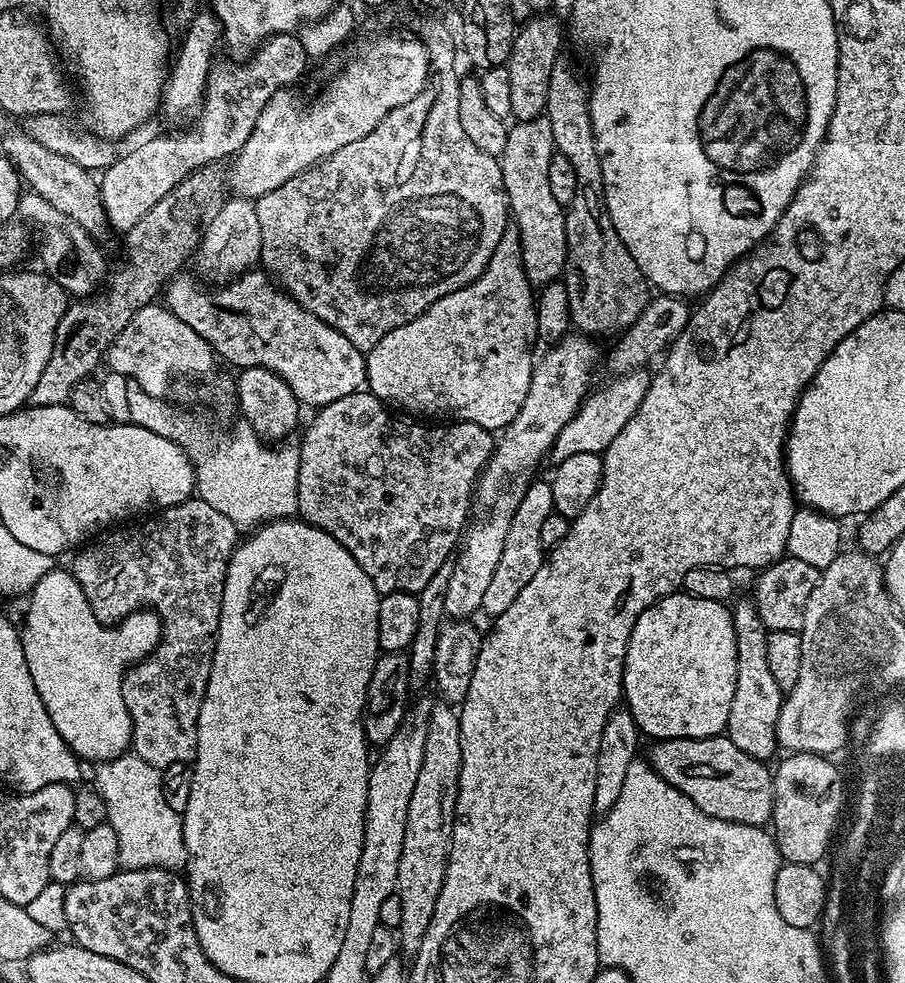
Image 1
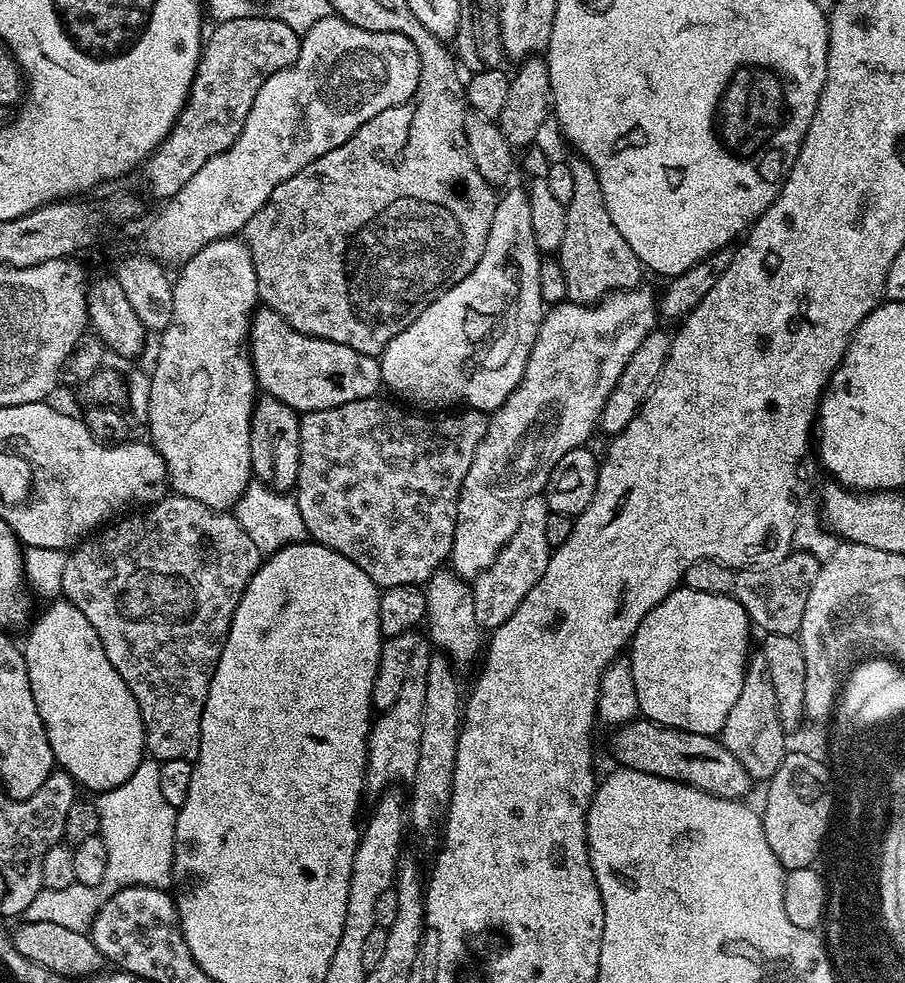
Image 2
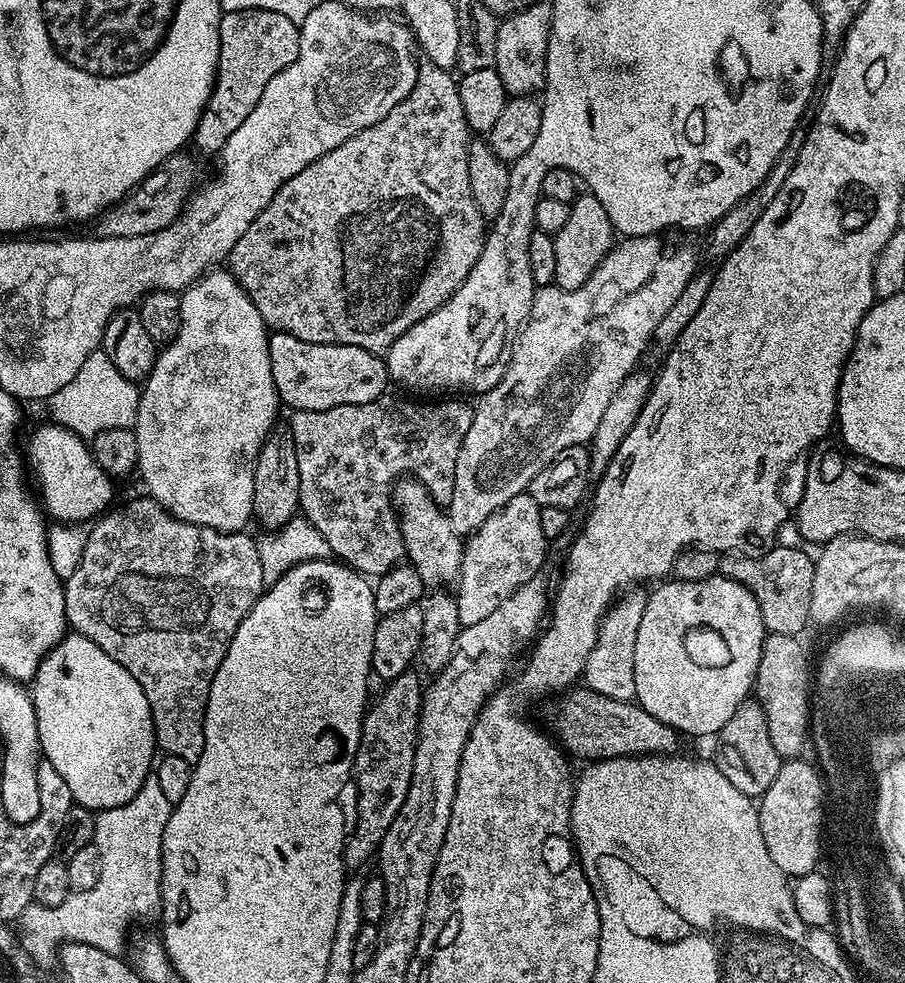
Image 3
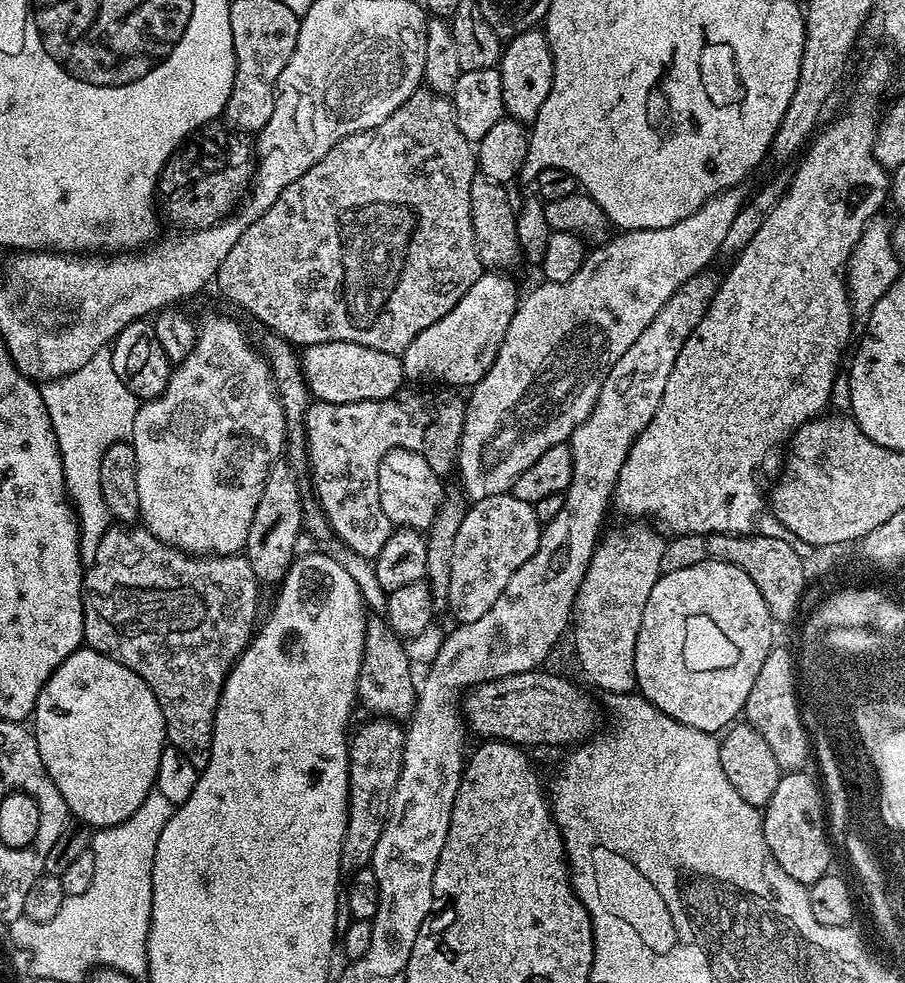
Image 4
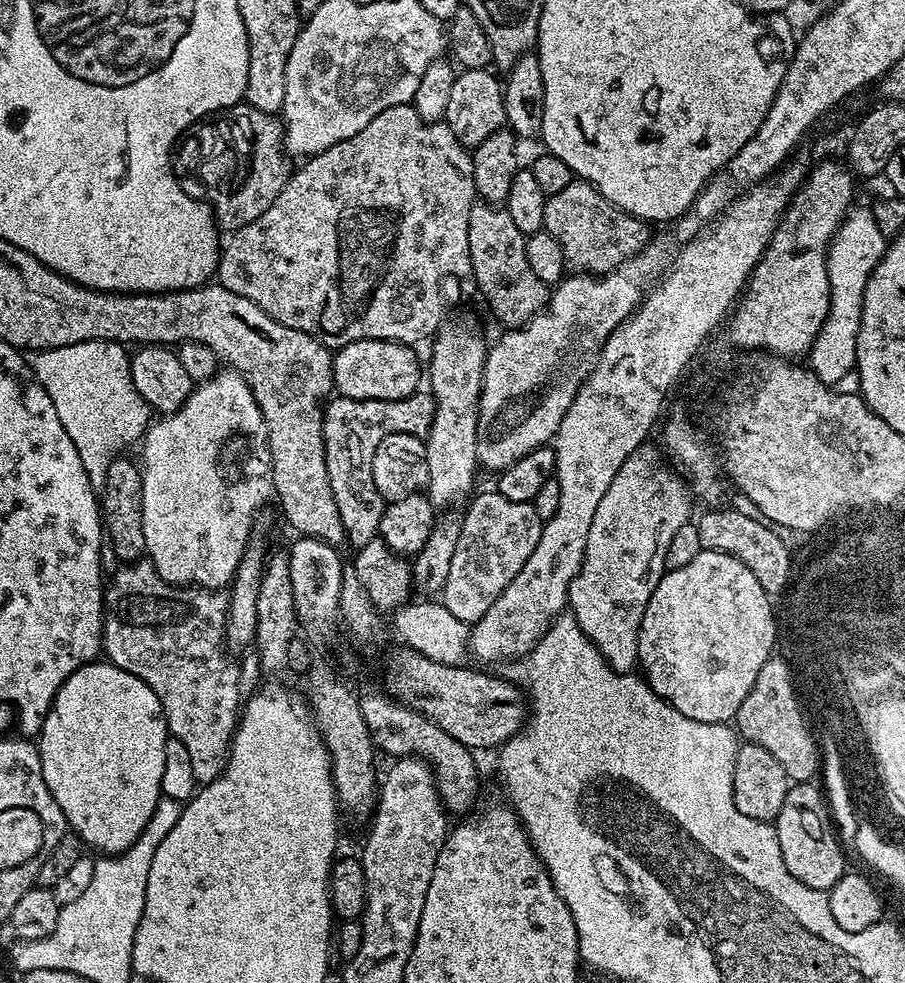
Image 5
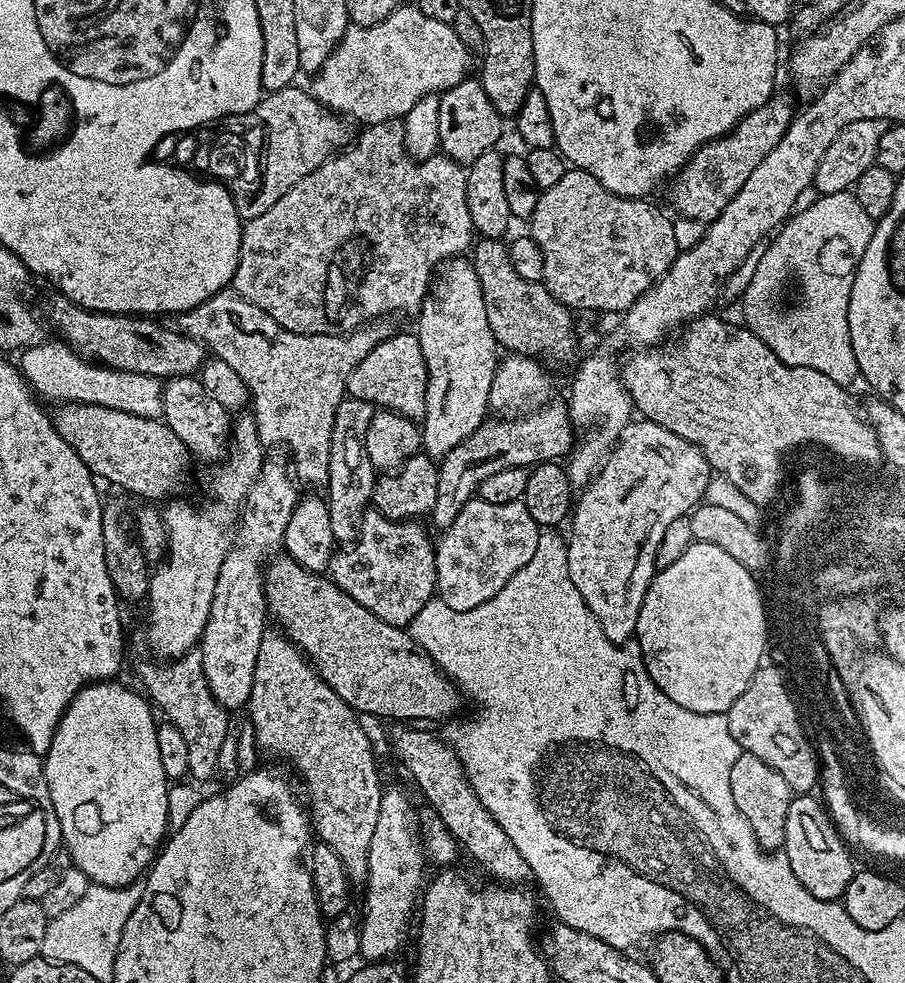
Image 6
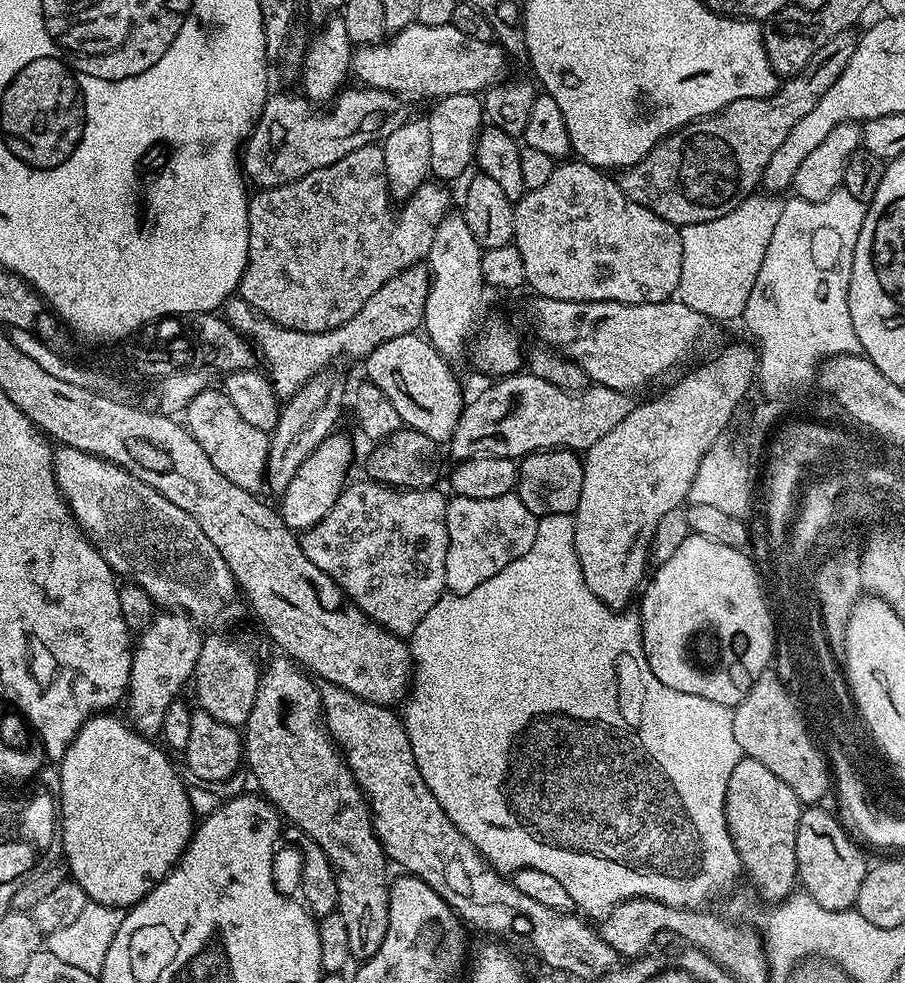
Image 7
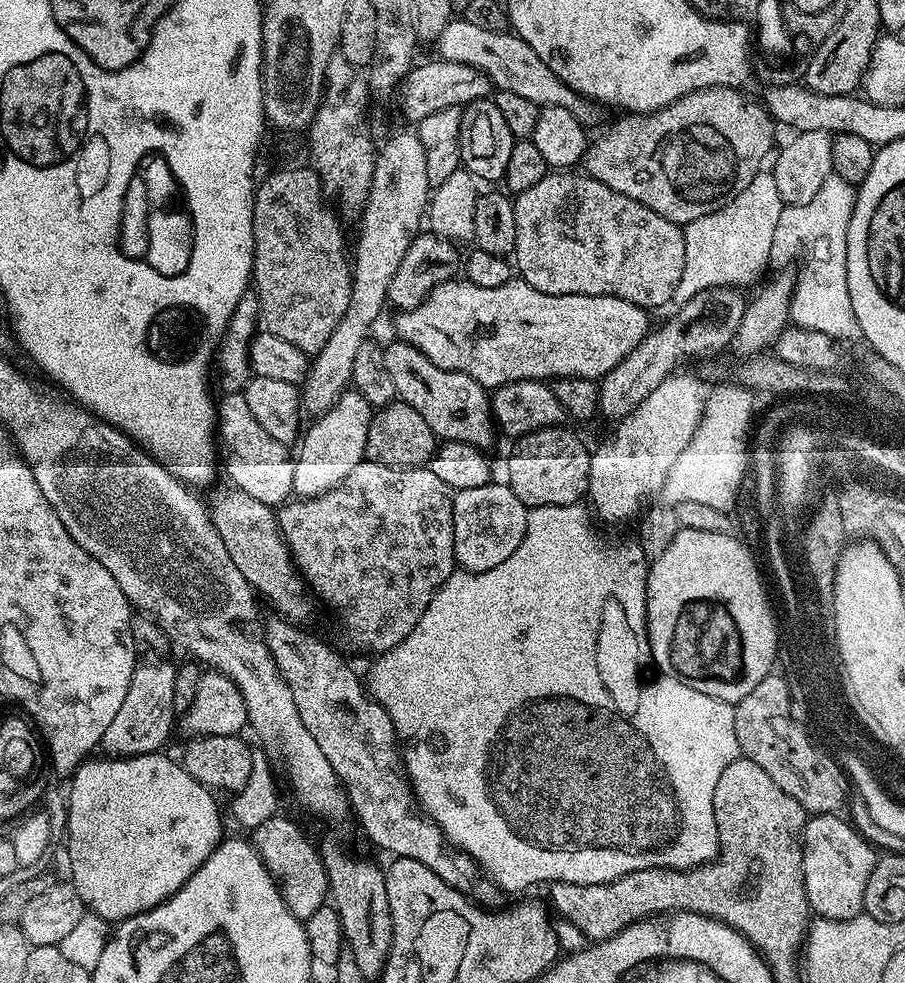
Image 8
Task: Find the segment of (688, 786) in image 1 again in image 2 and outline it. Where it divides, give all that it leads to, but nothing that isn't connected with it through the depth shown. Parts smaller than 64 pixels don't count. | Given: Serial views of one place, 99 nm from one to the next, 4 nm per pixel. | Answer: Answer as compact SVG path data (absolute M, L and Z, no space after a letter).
M643 718L619 725L617 732L620 733L612 740L612 752L620 768L654 774L663 780L677 780L680 784L689 784L720 800L744 800L747 792L754 787L754 781L746 774L742 762L738 762L738 758L726 750L724 741L716 736L667 728Z

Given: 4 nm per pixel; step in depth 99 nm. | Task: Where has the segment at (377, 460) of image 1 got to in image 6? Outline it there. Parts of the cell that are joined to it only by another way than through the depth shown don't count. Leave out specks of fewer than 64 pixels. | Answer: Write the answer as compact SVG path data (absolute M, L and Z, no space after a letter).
M344 399L334 418L334 434L330 438L330 462L326 499L330 510L330 530L334 530L336 544L351 546L360 534L360 519L369 511L372 491L377 482L370 458L366 454L364 439L372 421L374 406L365 400Z

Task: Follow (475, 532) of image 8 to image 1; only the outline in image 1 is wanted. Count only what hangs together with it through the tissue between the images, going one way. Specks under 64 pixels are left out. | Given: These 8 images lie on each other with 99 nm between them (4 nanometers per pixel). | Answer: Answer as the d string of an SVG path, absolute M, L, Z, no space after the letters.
M533 479L528 492L522 498L514 518L510 522L510 530L506 534L506 546L502 550L502 558L498 558L498 567L494 569L494 578L490 578L490 586L486 586L486 595L482 598L483 615L495 618L502 615L509 606L514 606L514 598L526 587L526 582L538 574L538 566L542 566L546 549L542 546L541 527L546 518L554 511L552 503L554 494L552 485L547 479Z

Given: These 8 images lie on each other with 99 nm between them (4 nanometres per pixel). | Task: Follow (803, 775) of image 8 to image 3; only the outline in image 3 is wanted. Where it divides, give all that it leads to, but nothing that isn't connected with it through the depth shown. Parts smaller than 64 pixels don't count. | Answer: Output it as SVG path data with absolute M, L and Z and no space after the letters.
M767 633L762 642L762 654L756 671L754 696L766 714L770 740L782 758L796 758L810 740L810 693L814 672L808 666L808 649L800 636Z

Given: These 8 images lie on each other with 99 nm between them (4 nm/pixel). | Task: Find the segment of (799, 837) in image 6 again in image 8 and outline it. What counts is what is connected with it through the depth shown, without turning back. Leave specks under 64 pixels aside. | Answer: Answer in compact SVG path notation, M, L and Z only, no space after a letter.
M812 816L804 825L806 898L809 909L822 920L849 920L864 912L866 882L878 859L878 853L842 817Z

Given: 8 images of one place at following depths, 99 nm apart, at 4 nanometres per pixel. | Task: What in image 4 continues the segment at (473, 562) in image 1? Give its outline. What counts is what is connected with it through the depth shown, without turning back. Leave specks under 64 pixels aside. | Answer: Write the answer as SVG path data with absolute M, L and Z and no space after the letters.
M737 186L717 192L701 208L694 210L694 214L690 214L690 218L682 218L678 222L674 222L674 226L666 226L658 230L634 230L616 234L609 244L604 244L601 248L594 249L593 252L591 249L585 255L578 274L574 274L574 278L570 278L570 282L565 284L540 282L540 285L525 300L523 297L517 303L514 318L510 318L510 326L506 326L506 338L502 338L502 346L498 350L490 370L486 370L482 379L471 385L469 392L472 393L466 396L464 425L460 435L460 450L456 453L455 467L458 472L460 468L461 486L459 485L459 487L469 501L475 502L482 498L497 496L503 492L511 493L514 482L518 478L518 474L522 474L522 470L534 466L534 462L538 462L538 458L542 458L542 454L546 454L546 450L550 450L550 446L565 443L571 437L572 431L594 410L594 402L602 390L602 382L608 371L614 366L614 362L618 362L618 358L622 358L622 354L626 354L626 350L630 350L630 346L634 346L634 342L638 342L638 334L642 334L642 330L646 330L646 326L650 326L650 322L654 322L654 314L658 314L658 310L662 310L662 306L666 306L666 302L670 302L672 295L690 278L705 271L712 259L721 255L722 240L729 233L730 226L733 225L734 218L737 217L740 208L746 203L746 193L744 194L742 189L743 187Z

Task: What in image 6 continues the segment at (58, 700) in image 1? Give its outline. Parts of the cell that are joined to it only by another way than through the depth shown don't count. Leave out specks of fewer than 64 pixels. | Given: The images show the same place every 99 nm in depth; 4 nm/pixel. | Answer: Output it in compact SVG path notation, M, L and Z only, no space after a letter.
M93 682L68 703L54 742L42 759L50 802L54 802L62 826L62 844L71 854L73 865L82 869L93 884L124 888L137 883L151 869L169 835L170 782L166 770L162 770L162 754L158 754L158 720L152 717L153 705L141 693L140 697L134 689L116 683Z

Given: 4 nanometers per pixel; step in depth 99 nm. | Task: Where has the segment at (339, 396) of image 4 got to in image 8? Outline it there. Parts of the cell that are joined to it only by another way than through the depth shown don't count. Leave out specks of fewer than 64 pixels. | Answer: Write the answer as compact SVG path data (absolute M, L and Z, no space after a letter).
M403 342L395 343L384 348L384 357L397 397L414 406L414 410L418 410L418 414L426 418L426 426L430 426L437 437L461 440L475 448L488 450L492 444L494 421L486 389L466 374L434 366L434 362L430 362L430 358L426 358L426 354L422 354L414 346Z

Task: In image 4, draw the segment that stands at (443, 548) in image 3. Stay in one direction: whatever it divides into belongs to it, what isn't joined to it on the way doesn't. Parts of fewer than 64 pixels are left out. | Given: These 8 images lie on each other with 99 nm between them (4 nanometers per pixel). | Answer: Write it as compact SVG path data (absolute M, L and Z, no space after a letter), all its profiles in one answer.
M412 446L390 450L378 466L378 498L382 502L382 514L390 518L396 528L431 528L446 495L441 473L435 472L426 462L423 451Z

